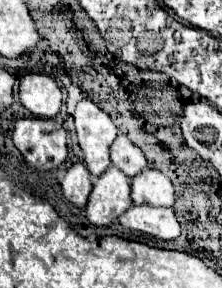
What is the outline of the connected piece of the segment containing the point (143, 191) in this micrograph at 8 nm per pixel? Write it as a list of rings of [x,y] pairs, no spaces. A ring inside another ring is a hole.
[[[144,168],[140,174],[132,178],[134,204],[150,204],[150,206],[172,206],[174,204],[174,186],[166,174],[154,168]]]

